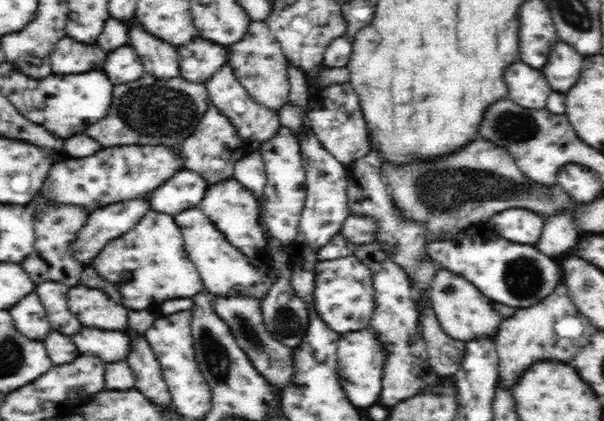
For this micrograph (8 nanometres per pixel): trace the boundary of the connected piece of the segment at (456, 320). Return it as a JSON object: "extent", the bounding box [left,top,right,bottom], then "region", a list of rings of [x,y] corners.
{"extent":[430,266,503,343],"region":[[[439,266],[432,274],[430,301],[440,327],[450,338],[468,343],[478,338],[494,338],[503,318],[492,308],[491,300],[471,282],[455,272]]]}

